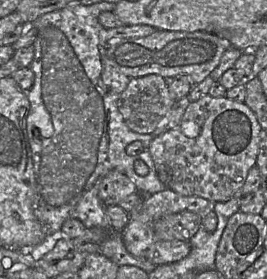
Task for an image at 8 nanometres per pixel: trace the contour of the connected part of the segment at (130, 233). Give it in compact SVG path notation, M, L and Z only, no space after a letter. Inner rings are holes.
M166 188L152 195L144 196L142 202L129 212L129 220L119 232L126 250L136 258L143 258L145 252L156 241L153 223L163 216L190 211L199 215L202 219L214 210L216 202L198 196L184 196Z

